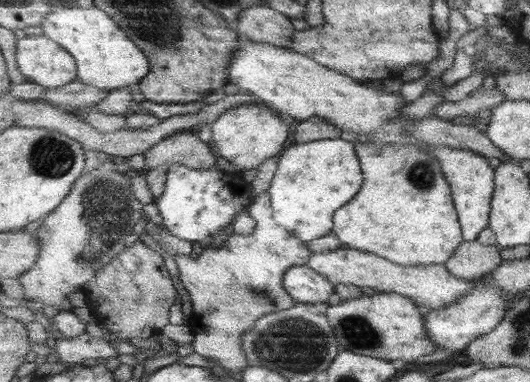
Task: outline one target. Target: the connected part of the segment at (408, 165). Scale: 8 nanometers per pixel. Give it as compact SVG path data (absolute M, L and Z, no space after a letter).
M359 139L355 144L364 166L364 184L360 194L336 212L335 236L344 246L378 254L404 266L448 262L464 238L442 162L417 144L380 145Z

